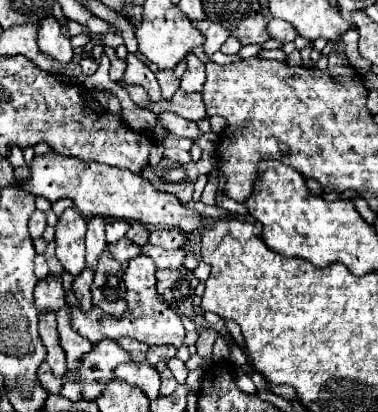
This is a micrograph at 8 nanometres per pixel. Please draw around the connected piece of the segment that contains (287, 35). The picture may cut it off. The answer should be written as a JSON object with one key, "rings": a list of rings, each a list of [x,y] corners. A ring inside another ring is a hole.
{"rings":[[[271,20],[271,22],[267,24],[267,32],[269,32],[269,36],[271,36],[273,40],[279,40],[281,44],[293,42],[295,36],[297,36],[297,32],[293,30],[293,26],[287,24],[287,22],[281,22],[281,20]]]}

